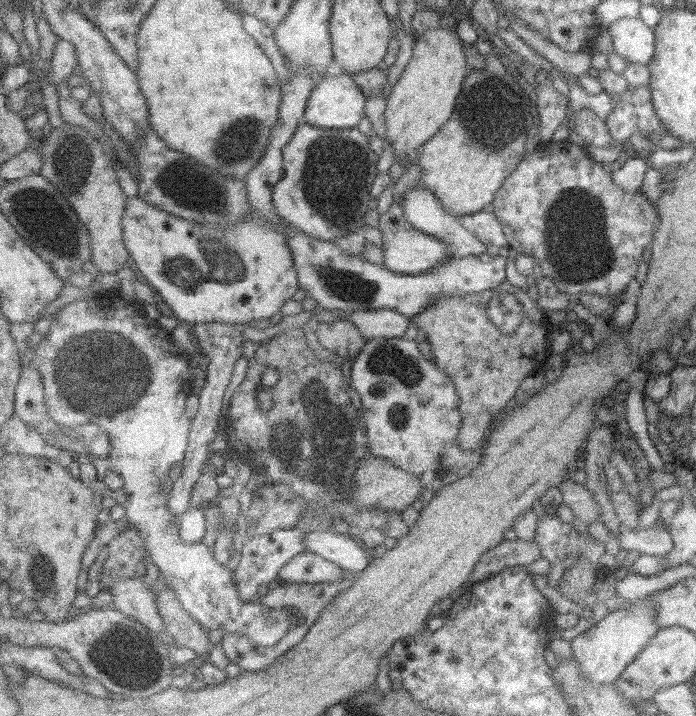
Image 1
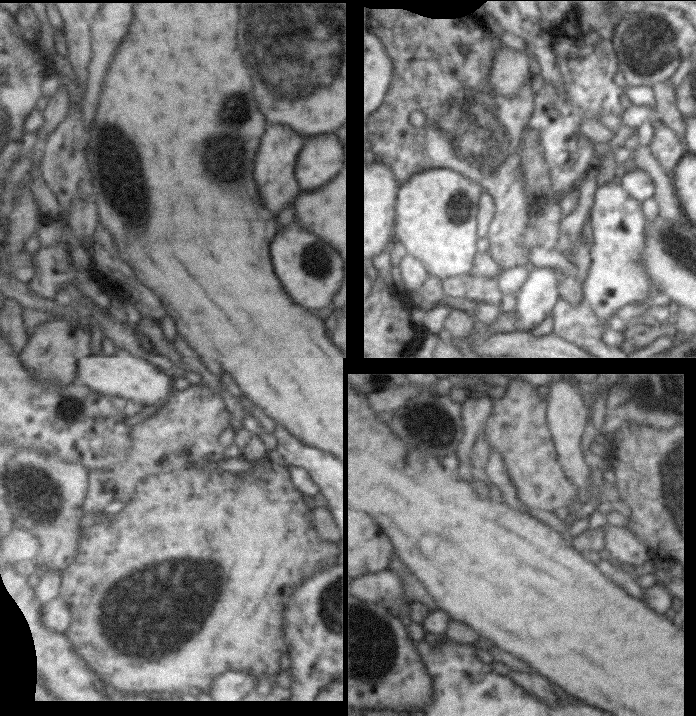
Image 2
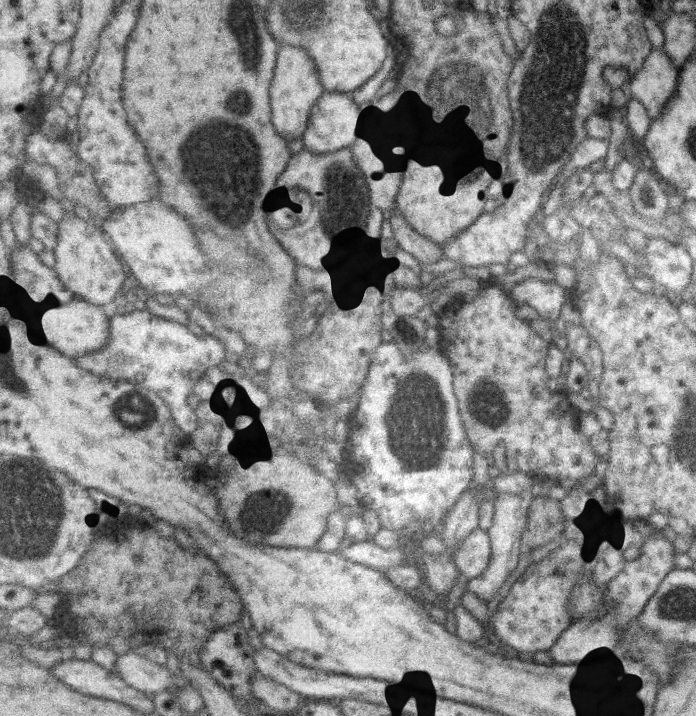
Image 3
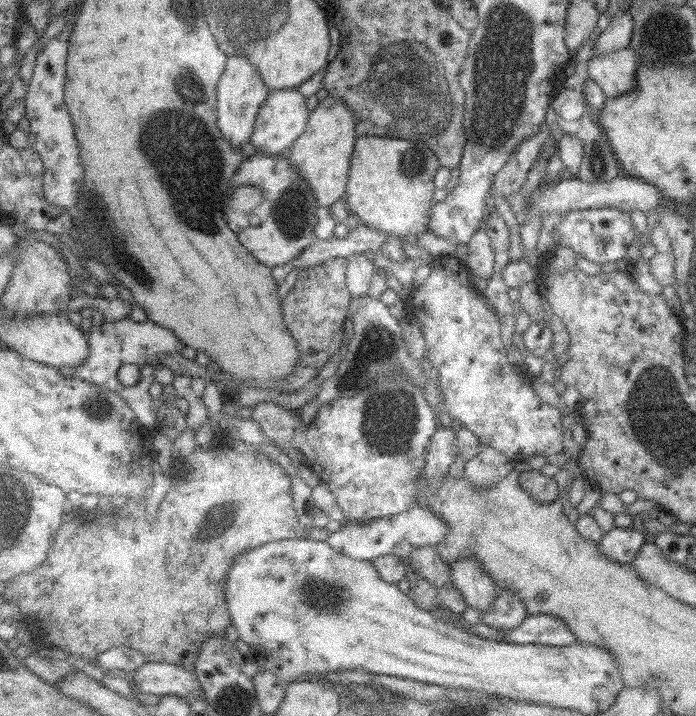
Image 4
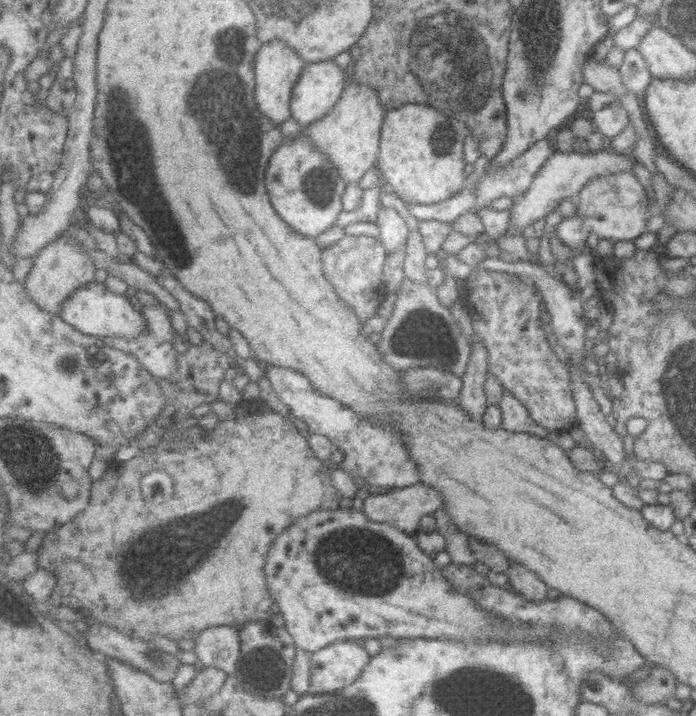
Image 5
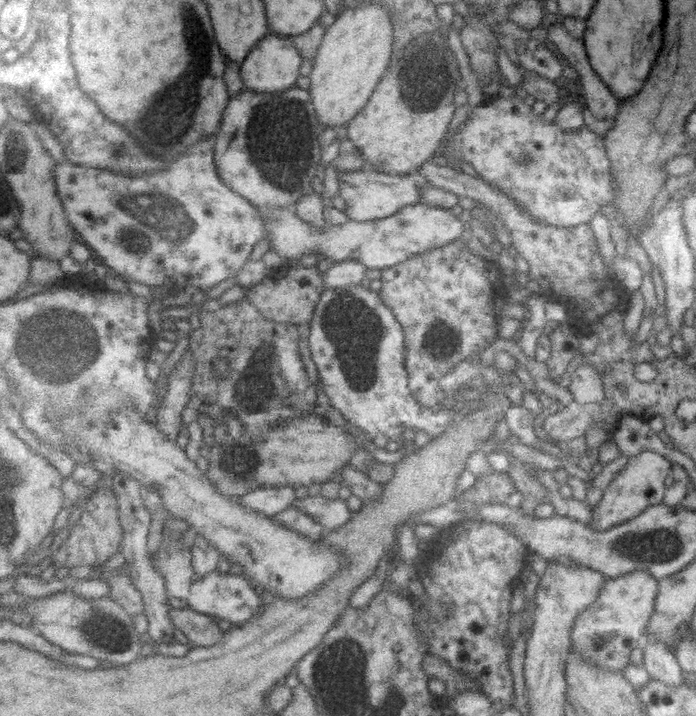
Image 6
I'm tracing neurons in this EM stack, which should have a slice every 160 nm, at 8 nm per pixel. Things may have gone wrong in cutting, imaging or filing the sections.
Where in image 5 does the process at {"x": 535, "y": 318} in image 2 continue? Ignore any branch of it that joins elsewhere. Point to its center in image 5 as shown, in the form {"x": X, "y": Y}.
{"x": 564, "y": 178}

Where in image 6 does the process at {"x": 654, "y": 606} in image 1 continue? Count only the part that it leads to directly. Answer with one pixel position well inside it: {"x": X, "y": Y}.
{"x": 563, "y": 593}

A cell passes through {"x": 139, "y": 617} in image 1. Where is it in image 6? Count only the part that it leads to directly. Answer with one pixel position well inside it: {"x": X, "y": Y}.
{"x": 123, "y": 589}

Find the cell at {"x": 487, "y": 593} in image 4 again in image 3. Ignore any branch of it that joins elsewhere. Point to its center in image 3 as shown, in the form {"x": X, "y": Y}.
{"x": 512, "y": 517}

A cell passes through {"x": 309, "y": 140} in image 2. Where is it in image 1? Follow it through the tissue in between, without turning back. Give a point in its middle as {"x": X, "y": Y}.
{"x": 338, "y": 102}

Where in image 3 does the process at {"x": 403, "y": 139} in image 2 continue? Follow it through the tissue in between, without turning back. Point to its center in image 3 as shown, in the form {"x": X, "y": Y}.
{"x": 461, "y": 84}

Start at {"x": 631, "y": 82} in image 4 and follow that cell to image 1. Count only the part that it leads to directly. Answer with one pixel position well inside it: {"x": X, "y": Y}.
{"x": 635, "y": 42}

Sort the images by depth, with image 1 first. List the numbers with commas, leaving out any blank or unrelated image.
1, 6, 3, 4, 5, 2

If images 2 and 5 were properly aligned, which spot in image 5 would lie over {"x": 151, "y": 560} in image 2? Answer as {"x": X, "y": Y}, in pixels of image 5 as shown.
{"x": 151, "y": 514}

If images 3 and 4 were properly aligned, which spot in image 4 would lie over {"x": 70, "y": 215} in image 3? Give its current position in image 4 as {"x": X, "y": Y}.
{"x": 25, "y": 217}

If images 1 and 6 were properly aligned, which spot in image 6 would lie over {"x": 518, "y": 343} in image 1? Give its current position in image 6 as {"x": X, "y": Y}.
{"x": 471, "y": 289}

